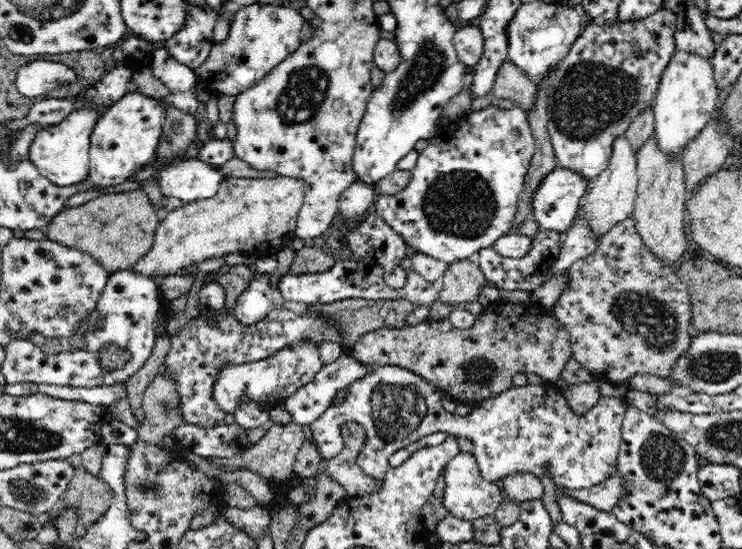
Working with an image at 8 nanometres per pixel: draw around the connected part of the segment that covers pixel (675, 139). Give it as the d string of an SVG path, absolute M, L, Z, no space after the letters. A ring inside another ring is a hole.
M676 49L671 61L662 73L655 102L653 104L655 117L654 137L660 149L667 156L681 156L700 130L717 115L719 105L719 90L714 69L710 59L702 59L695 54Z

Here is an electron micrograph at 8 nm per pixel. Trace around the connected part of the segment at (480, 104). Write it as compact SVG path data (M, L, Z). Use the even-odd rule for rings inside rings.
M506 59L498 69L492 93L488 97L472 100L471 112L482 110L488 99L502 98L510 100L525 112L530 112L534 108L538 91L538 85L530 79L530 75Z

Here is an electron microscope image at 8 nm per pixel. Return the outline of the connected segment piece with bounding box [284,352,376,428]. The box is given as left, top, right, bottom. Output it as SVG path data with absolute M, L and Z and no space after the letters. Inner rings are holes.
M343 352L340 358L334 362L324 365L316 376L295 390L288 398L285 398L285 409L290 413L292 422L308 428L330 405L333 404L335 394L344 387L350 386L352 382L362 378L365 374L372 372L376 366L363 366L358 363L350 353Z

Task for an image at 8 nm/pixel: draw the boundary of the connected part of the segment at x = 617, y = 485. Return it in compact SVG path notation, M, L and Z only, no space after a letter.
M617 470L610 477L590 488L572 490L556 484L556 490L562 491L562 493L566 493L576 500L586 502L594 508L612 513L612 508L616 506L618 498L622 496L622 484L624 484L622 473Z

